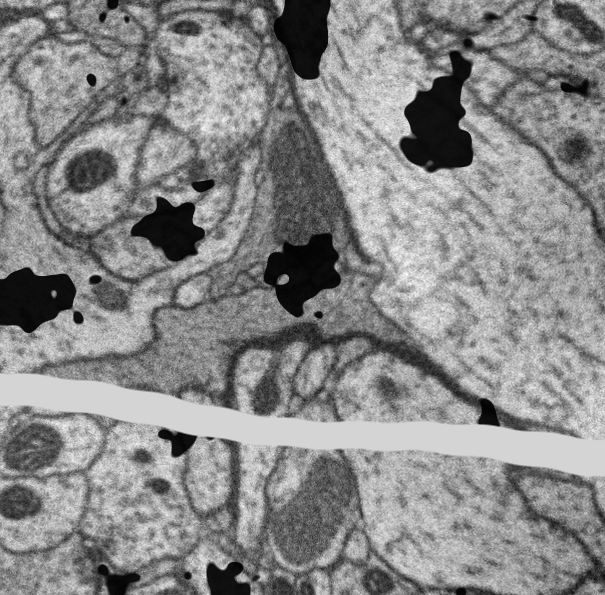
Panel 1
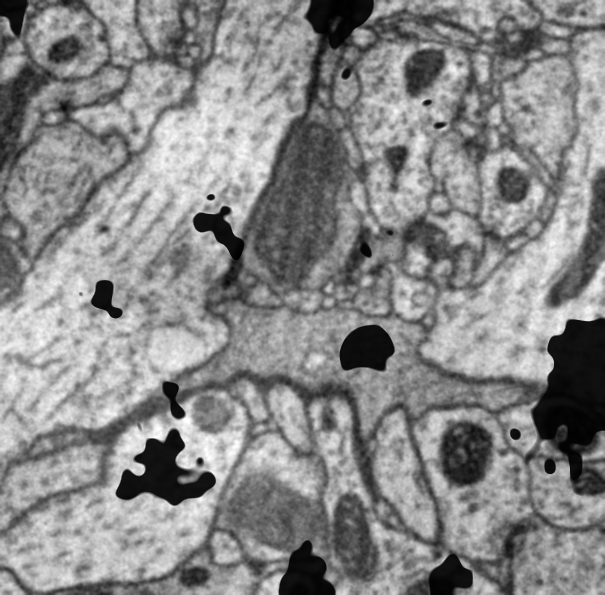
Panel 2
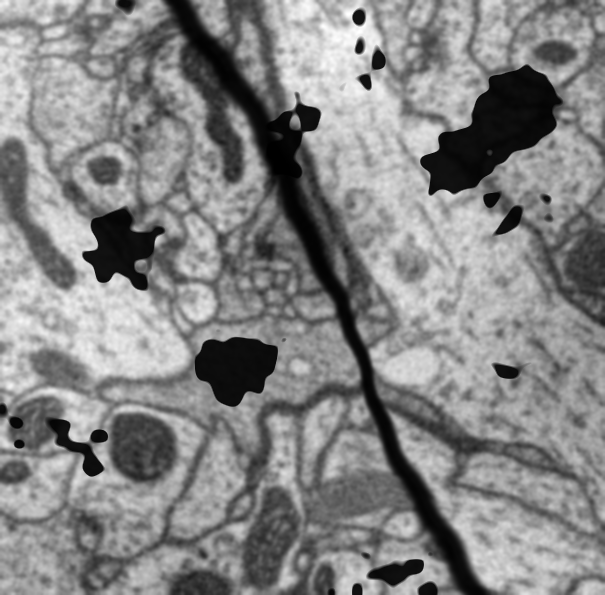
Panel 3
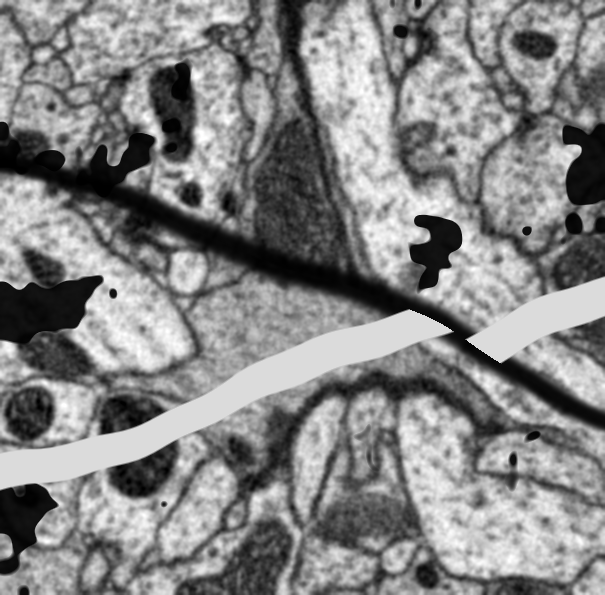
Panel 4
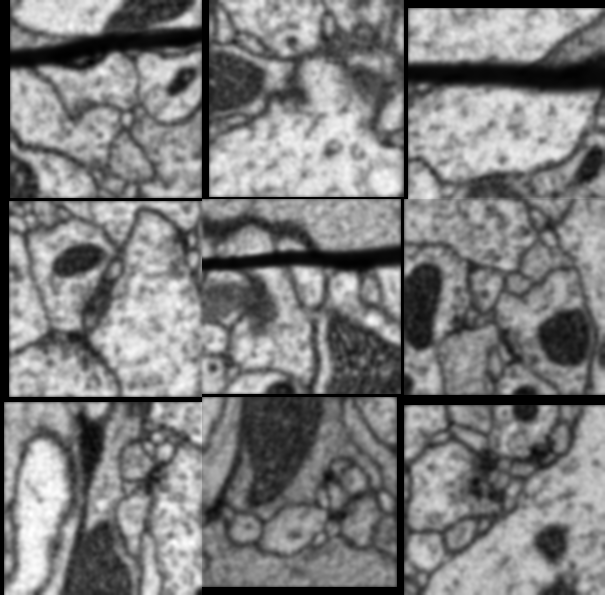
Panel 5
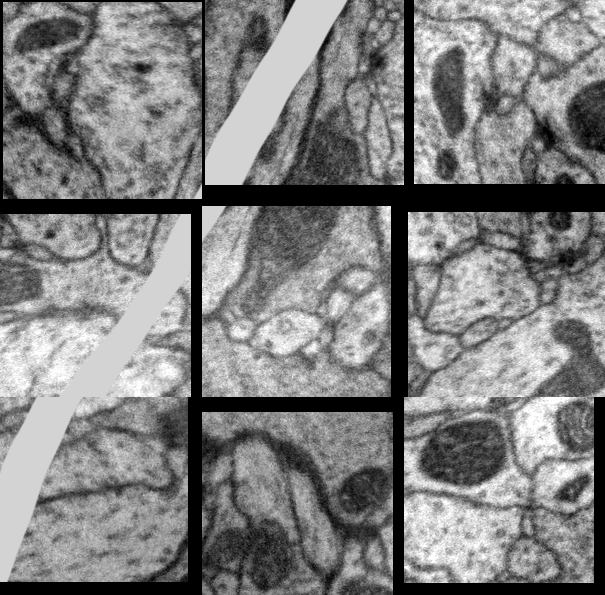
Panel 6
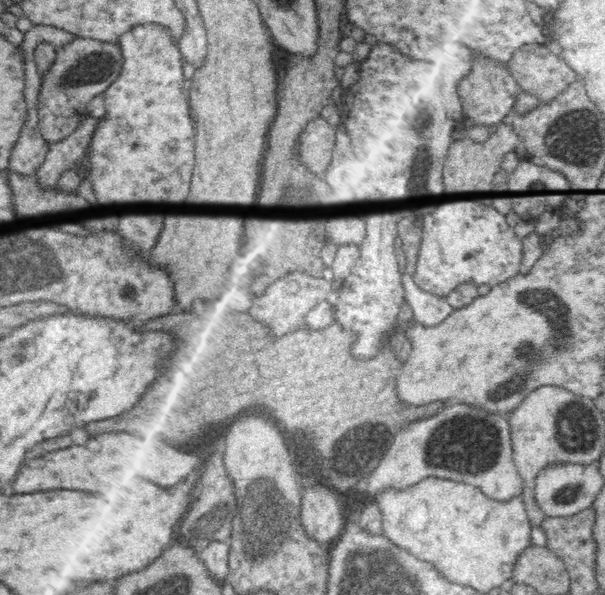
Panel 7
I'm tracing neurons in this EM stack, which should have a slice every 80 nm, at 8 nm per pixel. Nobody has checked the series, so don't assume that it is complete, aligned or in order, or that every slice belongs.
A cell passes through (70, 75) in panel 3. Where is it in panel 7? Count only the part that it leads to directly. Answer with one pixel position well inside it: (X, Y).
(567, 136)

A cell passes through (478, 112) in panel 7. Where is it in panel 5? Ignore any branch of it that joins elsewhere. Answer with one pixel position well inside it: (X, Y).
(487, 283)

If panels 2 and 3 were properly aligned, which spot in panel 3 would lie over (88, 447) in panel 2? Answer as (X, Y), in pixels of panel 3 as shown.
(492, 457)

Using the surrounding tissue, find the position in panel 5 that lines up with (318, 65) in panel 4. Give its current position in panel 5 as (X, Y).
(78, 473)

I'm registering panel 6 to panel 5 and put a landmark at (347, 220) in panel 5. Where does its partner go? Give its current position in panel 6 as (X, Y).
(339, 427)

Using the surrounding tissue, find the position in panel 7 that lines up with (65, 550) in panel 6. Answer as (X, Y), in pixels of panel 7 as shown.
(52, 542)

